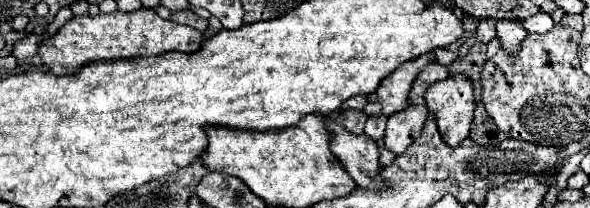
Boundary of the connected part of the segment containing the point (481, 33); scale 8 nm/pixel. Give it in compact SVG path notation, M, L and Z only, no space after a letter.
M482 19L476 31L476 40L482 44L488 44L496 36L495 20Z

